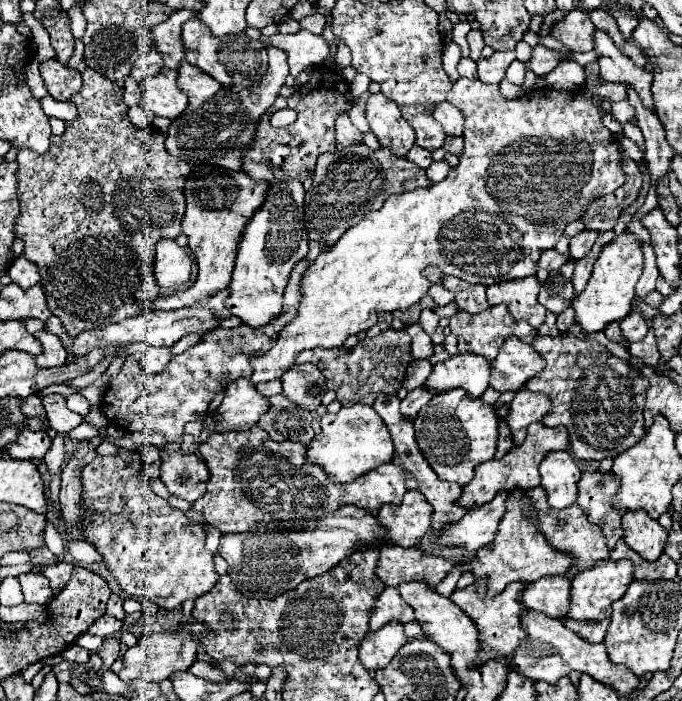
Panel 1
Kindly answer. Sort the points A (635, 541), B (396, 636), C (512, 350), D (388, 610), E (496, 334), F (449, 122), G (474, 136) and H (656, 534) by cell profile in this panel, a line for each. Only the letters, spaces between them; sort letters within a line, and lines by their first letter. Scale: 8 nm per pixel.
A H
B
C
D
E
F
G

